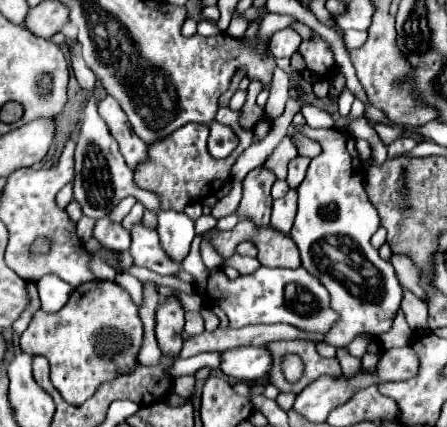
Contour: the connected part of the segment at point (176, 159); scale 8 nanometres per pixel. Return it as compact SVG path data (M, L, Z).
M219 108L215 120L219 124L229 126L237 138L239 144L237 148L227 156L227 158L213 158L207 150L207 136L209 136L209 126L203 124L185 124L179 130L175 130L173 134L169 134L165 140L157 140L151 142L147 146L147 158L133 170L133 180L139 188L151 190L155 194L159 194L161 198L161 210L177 210L181 212L187 204L191 202L201 202L207 196L213 196L215 190L219 190L227 178L229 178L229 170L233 166L233 162L237 160L237 156L249 148L253 144L253 132L245 130L241 126L237 126L237 114L229 108Z

